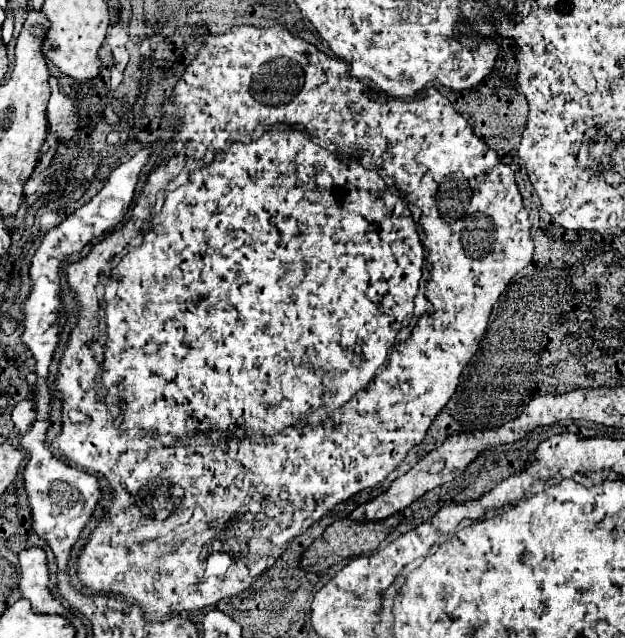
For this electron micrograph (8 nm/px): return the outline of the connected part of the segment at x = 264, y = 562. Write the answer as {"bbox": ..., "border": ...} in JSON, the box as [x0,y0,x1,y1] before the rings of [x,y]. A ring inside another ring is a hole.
{"bbox":[52,25,534,619],"border":[[[244,25],[244,27],[234,27],[234,29],[232,29],[232,31],[228,31],[228,33],[226,33],[226,35],[208,35],[208,37],[206,37],[206,39],[204,39],[204,49],[202,49],[202,51],[200,51],[200,53],[198,53],[198,57],[196,57],[196,59],[194,59],[194,61],[192,61],[192,63],[190,63],[190,65],[188,65],[188,69],[186,69],[186,73],[184,73],[184,75],[182,75],[182,77],[180,77],[180,81],[178,81],[178,83],[176,83],[176,87],[174,87],[174,93],[172,93],[172,96],[171,96],[171,97],[170,97],[170,99],[169,99],[169,101],[170,101],[170,102],[166,102],[166,103],[164,103],[164,104],[163,104],[163,106],[164,106],[164,108],[165,108],[165,109],[166,109],[166,118],[168,118],[168,119],[172,119],[172,118],[174,118],[174,119],[175,119],[175,120],[180,120],[180,121],[181,121],[181,126],[180,126],[180,128],[179,128],[179,130],[178,130],[178,131],[176,131],[176,132],[175,132],[175,133],[176,133],[176,134],[179,134],[179,133],[184,133],[184,137],[186,137],[186,141],[182,141],[182,143],[186,143],[186,145],[188,145],[188,149],[189,149],[189,151],[188,151],[188,152],[186,152],[186,153],[185,153],[185,155],[179,155],[179,156],[174,156],[174,157],[172,157],[172,158],[171,158],[171,159],[170,159],[170,160],[168,160],[168,161],[165,161],[165,162],[162,162],[162,163],[161,163],[161,164],[160,164],[160,165],[159,165],[159,166],[157,166],[157,167],[156,167],[156,168],[155,168],[155,169],[153,169],[153,170],[152,170],[152,171],[155,171],[155,172],[149,172],[149,173],[148,173],[148,177],[147,177],[147,180],[146,180],[146,181],[145,181],[145,184],[144,184],[144,188],[143,188],[143,191],[142,191],[142,192],[141,192],[141,195],[140,195],[140,197],[141,197],[141,198],[145,198],[145,199],[146,199],[146,201],[147,201],[147,202],[146,202],[146,203],[145,203],[145,204],[143,204],[143,203],[142,203],[142,204],[141,204],[141,217],[140,217],[140,215],[138,215],[138,216],[136,216],[136,218],[135,218],[135,217],[134,217],[134,216],[133,216],[133,218],[131,218],[131,219],[130,219],[130,220],[129,220],[129,221],[127,221],[127,223],[126,223],[126,225],[123,225],[123,226],[122,226],[122,227],[121,227],[121,228],[118,228],[118,231],[114,231],[114,233],[107,233],[107,235],[106,235],[106,236],[105,236],[105,237],[106,237],[106,239],[104,239],[104,241],[100,241],[100,243],[98,243],[98,245],[94,245],[94,249],[92,249],[92,253],[90,253],[90,255],[88,255],[88,257],[85,257],[85,258],[83,258],[83,259],[81,259],[81,260],[80,260],[80,261],[78,261],[78,262],[75,262],[75,263],[72,263],[72,264],[68,264],[68,265],[67,265],[67,266],[65,266],[65,275],[66,275],[66,279],[67,279],[67,283],[70,283],[70,287],[72,287],[72,289],[74,289],[74,291],[78,291],[78,293],[76,293],[76,295],[78,295],[78,305],[80,305],[80,321],[78,321],[78,327],[76,327],[76,329],[78,329],[78,331],[76,331],[76,329],[74,329],[74,331],[72,331],[72,333],[70,333],[70,341],[68,341],[68,345],[66,345],[66,351],[64,351],[64,357],[62,357],[62,361],[60,361],[60,375],[58,375],[58,379],[56,379],[56,389],[58,389],[58,391],[60,391],[60,393],[62,393],[62,403],[64,403],[64,411],[62,411],[62,433],[60,433],[60,435],[58,435],[58,439],[56,439],[56,441],[54,441],[54,443],[52,443],[52,445],[54,445],[54,447],[56,447],[56,449],[58,449],[58,451],[60,451],[60,453],[62,453],[62,455],[64,455],[64,457],[66,457],[66,459],[68,459],[68,461],[70,461],[70,463],[76,463],[76,465],[80,465],[80,467],[84,467],[84,469],[86,469],[86,471],[90,471],[90,473],[98,473],[98,475],[99,475],[99,477],[104,477],[104,479],[106,479],[106,480],[108,480],[108,482],[109,482],[109,483],[110,483],[110,485],[111,485],[111,487],[112,487],[112,489],[113,489],[113,498],[112,498],[112,502],[111,502],[111,506],[110,506],[110,509],[109,509],[109,514],[108,514],[108,516],[106,516],[106,519],[105,519],[105,518],[103,518],[103,520],[102,520],[102,521],[101,521],[101,522],[100,522],[100,525],[98,525],[98,527],[96,527],[96,531],[94,531],[94,533],[92,533],[92,539],[89,539],[89,541],[88,541],[88,543],[87,543],[87,544],[86,544],[86,545],[85,545],[85,546],[84,546],[84,549],[82,549],[82,553],[80,553],[80,557],[78,557],[78,577],[80,577],[80,581],[82,581],[82,583],[84,583],[84,585],[86,585],[86,587],[88,587],[88,589],[90,589],[90,591],[96,591],[96,595],[100,595],[100,593],[104,593],[104,595],[106,595],[106,593],[108,593],[108,595],[120,595],[120,597],[126,597],[126,599],[130,599],[130,601],[132,601],[132,599],[134,599],[134,603],[138,603],[138,605],[140,605],[140,607],[142,607],[142,609],[144,609],[144,611],[146,611],[146,615],[148,615],[148,619],[166,619],[166,617],[170,617],[170,615],[172,615],[172,613],[180,613],[180,611],[188,611],[188,609],[202,609],[202,607],[210,607],[210,605],[216,605],[216,603],[218,603],[218,601],[220,601],[220,599],[224,599],[224,597],[232,597],[232,595],[238,595],[238,593],[242,593],[242,591],[246,591],[246,589],[248,589],[248,587],[250,587],[250,585],[252,585],[252,578],[254,578],[254,581],[256,581],[256,579],[258,579],[258,576],[260,576],[260,575],[262,575],[262,573],[264,573],[264,572],[265,572],[265,571],[268,571],[268,569],[270,569],[270,568],[271,568],[271,567],[272,567],[272,566],[273,566],[273,565],[274,565],[274,563],[275,563],[275,562],[276,562],[276,560],[277,560],[277,559],[278,559],[278,558],[279,558],[279,557],[280,557],[280,556],[281,556],[281,555],[282,555],[282,554],[283,554],[283,553],[284,553],[284,551],[285,551],[285,550],[286,550],[286,549],[287,549],[287,548],[288,548],[288,547],[289,547],[289,545],[290,545],[290,543],[291,543],[291,542],[292,542],[292,541],[293,541],[293,540],[294,540],[294,539],[295,539],[295,538],[296,538],[296,537],[297,537],[297,536],[299,536],[299,535],[301,535],[301,534],[302,534],[302,533],[304,533],[304,532],[305,532],[305,530],[306,530],[306,527],[307,527],[307,528],[308,528],[308,527],[310,527],[310,525],[312,525],[312,523],[316,523],[316,521],[320,521],[320,517],[322,517],[322,515],[326,515],[326,513],[328,513],[328,511],[332,511],[332,509],[334,509],[334,507],[336,507],[336,505],[338,505],[338,503],[342,503],[342,501],[346,501],[346,499],[350,499],[350,497],[352,497],[352,495],[356,495],[356,493],[358,493],[358,491],[362,491],[362,489],[368,489],[368,487],[374,487],[374,485],[378,485],[378,483],[382,483],[382,481],[384,481],[384,479],[386,479],[386,477],[388,477],[388,475],[390,475],[390,473],[392,473],[392,471],[394,471],[394,469],[396,469],[396,467],[398,467],[398,465],[400,465],[400,461],[402,461],[402,459],[404,459],[404,457],[406,457],[406,453],[408,453],[408,451],[410,451],[410,449],[412,449],[412,447],[414,447],[414,445],[418,445],[418,443],[420,443],[420,441],[422,441],[422,439],[424,439],[424,435],[426,435],[426,431],[428,431],[428,427],[430,427],[430,423],[432,423],[432,421],[434,421],[434,417],[436,417],[436,415],[438,415],[438,413],[440,413],[440,411],[441,411],[441,410],[442,410],[442,409],[444,409],[444,407],[445,407],[445,406],[446,406],[446,404],[447,404],[447,403],[448,403],[448,401],[449,401],[449,400],[450,400],[450,398],[451,398],[451,397],[452,397],[452,396],[453,396],[453,394],[454,394],[454,391],[456,391],[456,387],[458,387],[458,381],[460,381],[460,375],[462,375],[462,371],[464,371],[464,369],[466,369],[466,365],[468,365],[468,363],[470,363],[470,359],[472,359],[472,357],[474,357],[474,353],[476,353],[476,351],[478,351],[478,343],[480,343],[480,339],[482,339],[482,335],[484,335],[484,331],[486,331],[486,327],[488,327],[488,317],[490,317],[490,311],[492,311],[492,305],[494,305],[494,303],[496,303],[496,301],[498,301],[498,297],[500,297],[500,293],[502,293],[502,291],[504,291],[504,289],[506,289],[506,285],[508,285],[508,283],[510,283],[510,279],[512,279],[512,277],[514,277],[514,275],[516,275],[516,273],[518,273],[518,271],[522,271],[522,269],[524,269],[524,267],[526,267],[526,265],[528,265],[528,263],[530,263],[530,261],[532,261],[532,253],[534,253],[534,243],[532,243],[532,239],[530,239],[530,221],[528,221],[528,211],[526,211],[526,209],[524,209],[524,205],[522,205],[522,197],[520,197],[520,191],[518,191],[518,187],[516,187],[516,181],[514,181],[514,171],[512,171],[512,169],[510,169],[510,167],[508,167],[508,165],[504,165],[504,163],[502,163],[502,161],[500,161],[500,157],[498,157],[498,155],[496,155],[496,151],[492,151],[492,149],[490,149],[490,147],[488,147],[488,145],[486,145],[486,143],[484,143],[484,141],[482,141],[482,139],[478,139],[478,137],[476,137],[476,135],[474,135],[474,133],[472,133],[472,127],[470,127],[470,125],[468,125],[468,121],[466,121],[466,119],[464,119],[464,117],[462,117],[462,115],[460,115],[460,113],[456,113],[456,111],[454,111],[454,109],[452,109],[452,105],[450,105],[450,101],[448,101],[448,99],[446,99],[446,97],[444,97],[444,95],[440,95],[440,93],[438,93],[438,91],[436,91],[436,89],[430,89],[430,91],[426,91],[426,93],[424,93],[424,95],[422,95],[422,97],[410,97],[410,99],[391,99],[391,98],[390,98],[390,95],[386,95],[386,93],[382,93],[382,91],[374,91],[374,89],[370,89],[370,87],[368,87],[368,91],[366,91],[366,89],[364,89],[364,83],[362,83],[362,81],[358,81],[358,79],[354,79],[354,77],[350,77],[350,73],[348,73],[348,65],[346,65],[346,63],[344,63],[344,61],[340,61],[340,59],[330,59],[330,57],[326,57],[326,55],[324,55],[324,53],[322,53],[322,51],[318,51],[318,49],[316,49],[316,47],[314,47],[314,45],[312,45],[312,43],[306,43],[306,41],[304,41],[304,39],[298,39],[298,37],[294,37],[294,35],[292,35],[292,33],[288,33],[288,31],[286,31],[286,29],[284,29],[284,27],[278,27],[278,25],[276,25],[276,27],[270,27],[270,29],[256,29],[256,27],[246,27],[246,25]],[[270,125],[286,125],[286,127],[288,127],[288,129],[296,129],[296,131],[266,131],[266,133],[264,133],[264,135],[262,135],[262,137],[260,137],[260,139],[258,139],[258,141],[254,141],[254,143],[248,143],[248,145],[244,145],[244,143],[232,143],[232,147],[230,147],[230,151],[228,151],[228,153],[220,153],[220,151],[222,151],[222,149],[226,149],[226,139],[228,139],[228,133],[252,133],[252,131],[254,131],[254,129],[256,129],[256,127],[264,127],[264,129],[266,129],[266,127],[270,127]],[[298,129],[302,129],[302,131],[306,131],[306,133],[308,133],[308,135],[310,135],[310,137],[313,137],[313,138],[315,138],[315,139],[320,139],[320,141],[321,141],[321,144],[319,144],[319,145],[316,145],[316,143],[314,143],[314,141],[310,141],[310,137],[306,137],[306,133],[302,133],[302,131],[298,131]],[[330,152],[332,152],[332,153],[334,153],[334,154],[335,154],[335,155],[339,155],[339,156],[340,156],[340,157],[341,157],[341,158],[342,158],[342,157],[343,157],[343,158],[347,158],[347,159],[348,159],[348,158],[351,158],[351,159],[356,159],[356,161],[340,161],[340,159],[338,159],[338,157],[334,157],[334,155],[332,155],[332,153],[330,153]],[[207,153],[214,153],[214,155],[218,155],[218,153],[220,153],[220,155],[218,155],[218,157],[216,157],[216,159],[214,159],[214,161],[212,161],[212,163],[210,163],[210,165],[202,165],[202,167],[200,167],[200,169],[196,169],[196,171],[192,171],[192,173],[190,173],[190,181],[188,181],[188,183],[186,183],[186,185],[184,185],[184,187],[178,187],[178,189],[176,189],[176,191],[172,191],[172,193],[168,193],[168,195],[166,195],[166,201],[164,201],[164,207],[162,207],[162,213],[160,213],[160,215],[154,215],[154,219],[152,219],[152,223],[150,223],[150,227],[152,227],[152,229],[150,229],[150,231],[147,231],[147,230],[148,230],[148,222],[149,222],[149,221],[150,221],[150,220],[151,220],[151,210],[152,210],[152,208],[153,208],[153,206],[154,206],[154,204],[155,204],[155,202],[156,202],[156,196],[157,196],[157,193],[158,193],[158,191],[160,191],[160,190],[162,190],[162,189],[163,189],[163,188],[165,188],[165,187],[166,187],[166,185],[167,185],[167,184],[168,184],[168,182],[169,182],[169,181],[170,181],[170,180],[171,180],[171,179],[172,179],[172,177],[170,177],[170,176],[172,176],[172,174],[171,174],[171,173],[172,173],[172,172],[174,172],[174,171],[175,171],[175,168],[174,168],[174,166],[173,166],[173,164],[174,164],[174,165],[175,165],[175,161],[176,161],[176,166],[178,166],[178,167],[179,167],[179,168],[182,168],[182,169],[183,169],[183,168],[184,168],[184,166],[186,166],[186,162],[187,162],[187,160],[188,160],[188,158],[190,158],[190,157],[192,157],[192,158],[194,158],[194,159],[199,159],[199,160],[200,160],[200,161],[201,161],[201,162],[203,162],[203,160],[204,160],[204,159],[205,159],[205,157],[206,157],[206,154],[207,154]],[[364,155],[370,155],[370,157],[372,157],[372,165],[376,165],[376,167],[378,167],[378,169],[382,169],[382,173],[384,173],[384,175],[388,175],[388,177],[392,177],[392,179],[394,179],[394,183],[396,183],[396,189],[398,189],[398,191],[400,191],[400,193],[402,193],[402,195],[404,195],[404,197],[406,197],[406,199],[408,199],[408,203],[414,203],[414,205],[416,205],[416,206],[414,206],[414,207],[415,207],[415,208],[411,208],[411,210],[412,210],[412,215],[417,215],[417,214],[418,214],[418,213],[420,213],[420,219],[418,219],[418,225],[420,225],[420,227],[422,227],[422,231],[424,231],[424,237],[422,237],[422,243],[424,243],[424,245],[426,245],[426,251],[428,251],[428,255],[426,255],[426,263],[428,263],[428,265],[430,265],[430,275],[429,275],[429,271],[427,271],[427,274],[428,274],[428,277],[429,277],[429,278],[430,278],[430,279],[428,279],[428,278],[425,278],[425,271],[424,271],[424,272],[423,272],[423,274],[422,274],[422,267],[424,267],[424,268],[425,268],[425,266],[424,266],[424,253],[426,253],[426,251],[424,251],[424,247],[422,247],[422,243],[420,243],[420,237],[418,237],[418,231],[416,231],[416,223],[414,223],[414,219],[412,219],[412,215],[410,215],[410,209],[408,209],[408,205],[406,205],[406,201],[402,201],[402,199],[403,199],[403,198],[404,198],[404,197],[403,197],[403,196],[400,196],[400,197],[401,197],[401,199],[400,199],[400,197],[398,197],[398,191],[396,191],[396,189],[390,189],[390,187],[386,187],[386,185],[384,185],[384,181],[382,181],[382,179],[380,179],[380,177],[378,177],[378,175],[376,175],[376,171],[368,171],[368,169],[364,169],[364,167],[362,167],[362,165],[358,165],[358,161],[360,161],[360,159],[362,159],[362,157],[364,157]],[[138,233],[144,233],[144,243],[142,243],[142,247],[140,247],[140,249],[134,249],[134,251],[130,251],[130,253],[128,253],[128,255],[124,255],[124,259],[122,259],[122,261],[120,261],[120,265],[118,265],[118,267],[114,267],[114,269],[112,269],[112,277],[110,277],[110,281],[108,281],[108,285],[106,285],[106,299],[104,299],[104,313],[106,313],[106,323],[108,323],[108,341],[106,341],[106,347],[104,347],[104,361],[102,361],[102,381],[104,381],[104,385],[106,385],[106,393],[108,393],[108,395],[112,395],[112,397],[116,397],[116,399],[118,399],[118,403],[120,403],[120,405],[122,405],[122,409],[120,409],[120,405],[108,405],[108,403],[106,403],[106,401],[104,401],[104,395],[102,395],[102,393],[98,393],[98,379],[100,379],[100,371],[98,371],[98,361],[96,361],[96,359],[94,359],[94,353],[92,353],[92,351],[90,351],[90,343],[92,343],[92,341],[94,341],[94,339],[96,339],[96,335],[98,335],[98,323],[92,323],[92,317],[98,317],[98,315],[100,315],[100,299],[102,299],[102,281],[104,281],[104,279],[106,279],[106,277],[108,277],[108,273],[110,273],[110,261],[112,261],[112,257],[116,257],[116,255],[120,255],[120,253],[122,253],[122,249],[124,249],[124,247],[128,247],[128,245],[130,245],[130,243],[132,243],[132,239],[134,239],[134,237],[136,237],[136,235],[138,235]],[[418,281],[423,281],[423,282],[424,282],[424,284],[425,284],[425,283],[426,283],[426,297],[425,297],[425,294],[424,294],[424,288],[423,288],[423,289],[421,289],[421,288],[420,288],[420,289],[419,289],[419,291],[418,291],[418,287],[420,287],[420,283],[418,283]],[[282,373],[288,373],[288,377],[286,377],[286,379],[284,379],[284,377],[282,377]],[[242,427],[244,427],[244,429],[248,429],[248,433],[236,433],[236,431],[238,431],[238,429],[242,429]],[[212,431],[220,431],[220,433],[224,433],[224,431],[228,431],[228,433],[230,433],[230,435],[234,435],[234,433],[236,433],[236,437],[208,437],[208,436],[206,436],[206,435],[205,435],[205,434],[202,434],[202,433],[212,433]],[[212,543],[226,543],[226,545],[224,545],[224,549],[210,549],[210,545],[212,545]]]}

